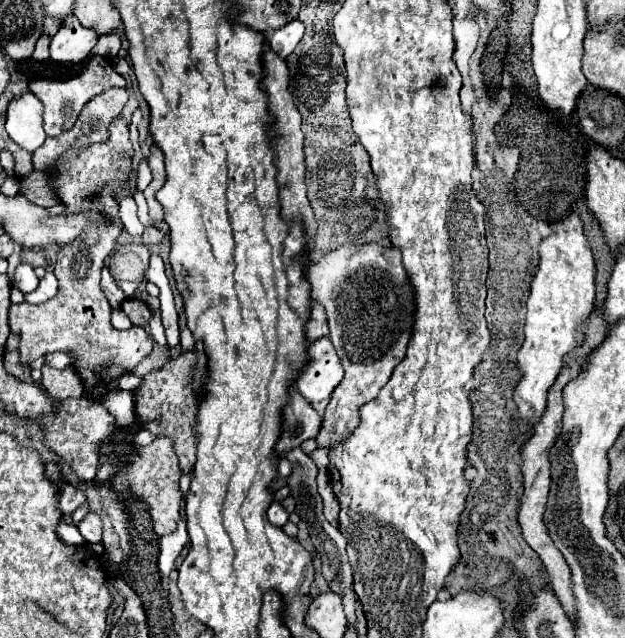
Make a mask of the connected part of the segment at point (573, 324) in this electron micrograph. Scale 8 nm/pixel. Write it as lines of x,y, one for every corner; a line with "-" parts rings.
571,212
567,218
553,224
553,234
539,244
539,270
531,282
527,300
525,342
517,354
523,378
515,388
515,402
521,418
533,426
547,406
547,392
557,380
565,354
579,346
581,334
577,326
587,320
595,302
595,258
587,244
581,218

